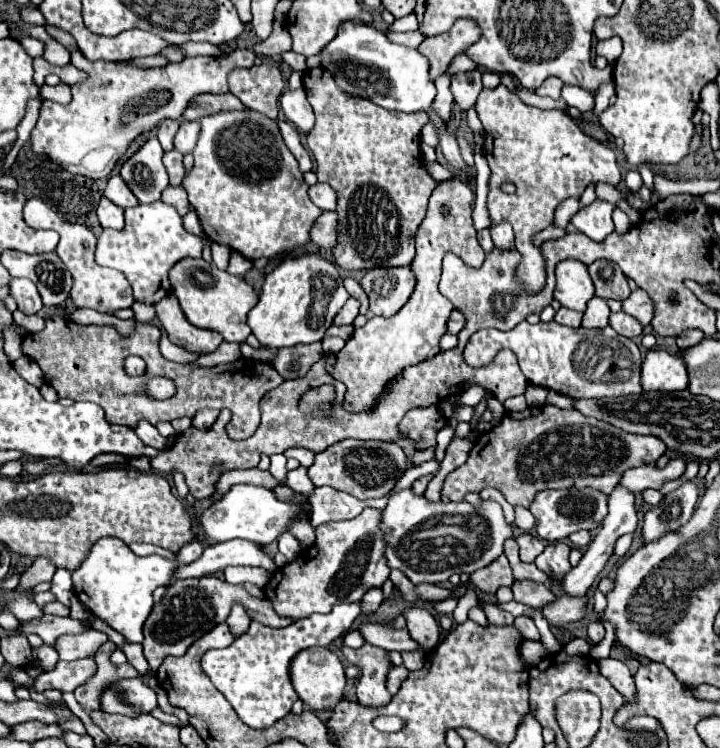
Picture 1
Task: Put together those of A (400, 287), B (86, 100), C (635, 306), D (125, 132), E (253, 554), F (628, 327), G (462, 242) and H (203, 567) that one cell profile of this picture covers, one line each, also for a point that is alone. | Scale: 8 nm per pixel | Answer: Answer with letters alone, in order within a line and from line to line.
A
B D
C
E H
F
G

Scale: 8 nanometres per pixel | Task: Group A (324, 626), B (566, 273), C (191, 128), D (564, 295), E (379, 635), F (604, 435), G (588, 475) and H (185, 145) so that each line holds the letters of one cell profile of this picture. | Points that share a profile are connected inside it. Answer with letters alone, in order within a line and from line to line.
A
B D
C H
E
F G

